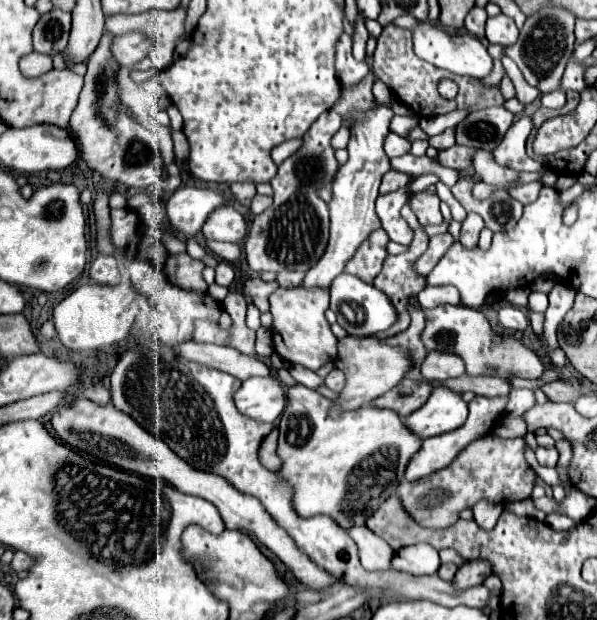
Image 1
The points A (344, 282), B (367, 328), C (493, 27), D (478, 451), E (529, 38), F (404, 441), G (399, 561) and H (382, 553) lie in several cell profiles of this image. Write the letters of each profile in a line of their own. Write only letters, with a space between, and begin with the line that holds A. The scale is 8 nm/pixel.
A B
C
D
E
F
G
H

